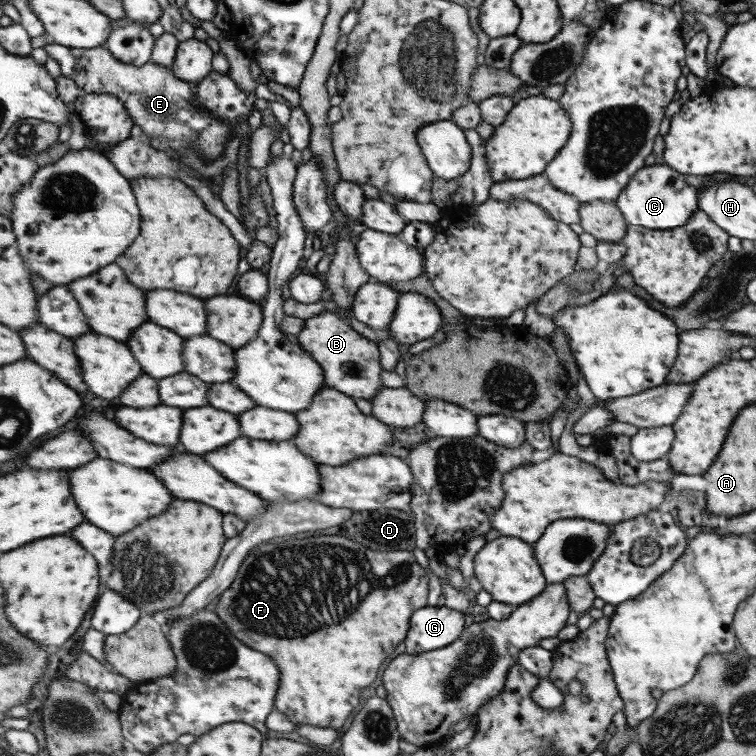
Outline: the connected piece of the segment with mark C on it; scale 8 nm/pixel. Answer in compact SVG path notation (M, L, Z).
M665 164L644 165L624 190L613 201L628 225L653 230L667 230L686 223L691 213L698 209L698 191L683 181L683 175Z

